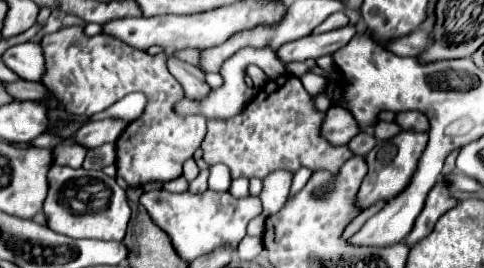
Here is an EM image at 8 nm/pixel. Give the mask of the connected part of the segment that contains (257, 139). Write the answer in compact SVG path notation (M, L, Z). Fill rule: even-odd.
M281 75L273 81L267 81L255 99L233 119L229 121L209 121L207 135L201 143L203 159L207 165L225 163L235 177L259 177L263 179L275 169L297 171L299 167L329 169L337 175L339 167L353 157L347 145L333 147L327 139L321 137L325 113L319 111L313 103L313 97L305 91L303 83L293 75ZM267 87L275 87L267 93ZM227 143L233 143L231 147Z

